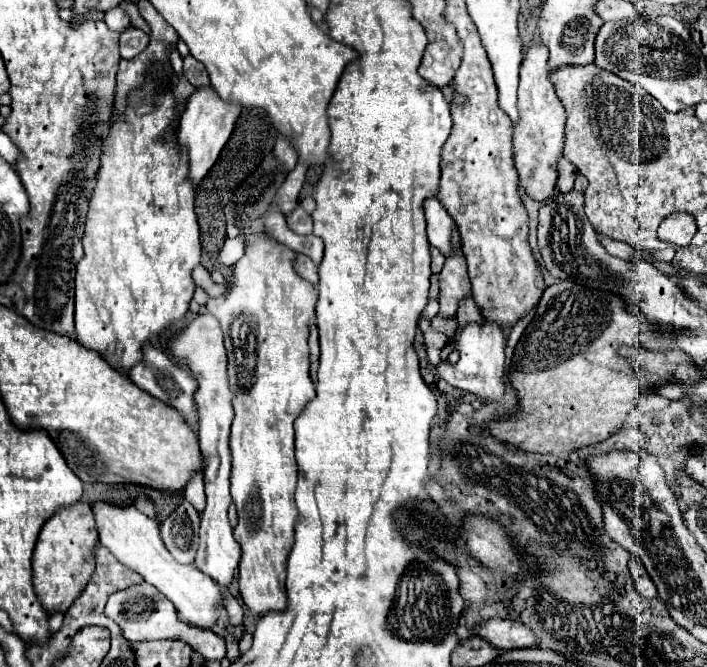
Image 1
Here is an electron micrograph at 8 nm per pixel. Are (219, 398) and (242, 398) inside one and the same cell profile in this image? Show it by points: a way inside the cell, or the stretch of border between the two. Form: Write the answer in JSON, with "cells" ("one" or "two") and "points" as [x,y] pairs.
{"cells":"two","points":[[217,319],[224,333],[224,346],[227,354],[227,377],[233,392],[232,406],[234,419],[230,430],[232,455],[230,478]]}

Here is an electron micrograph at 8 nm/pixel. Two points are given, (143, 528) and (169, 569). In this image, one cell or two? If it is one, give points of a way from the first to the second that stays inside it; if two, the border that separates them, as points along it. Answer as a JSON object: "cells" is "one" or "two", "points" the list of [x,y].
{"cells":"one","points":[[148,551]]}

